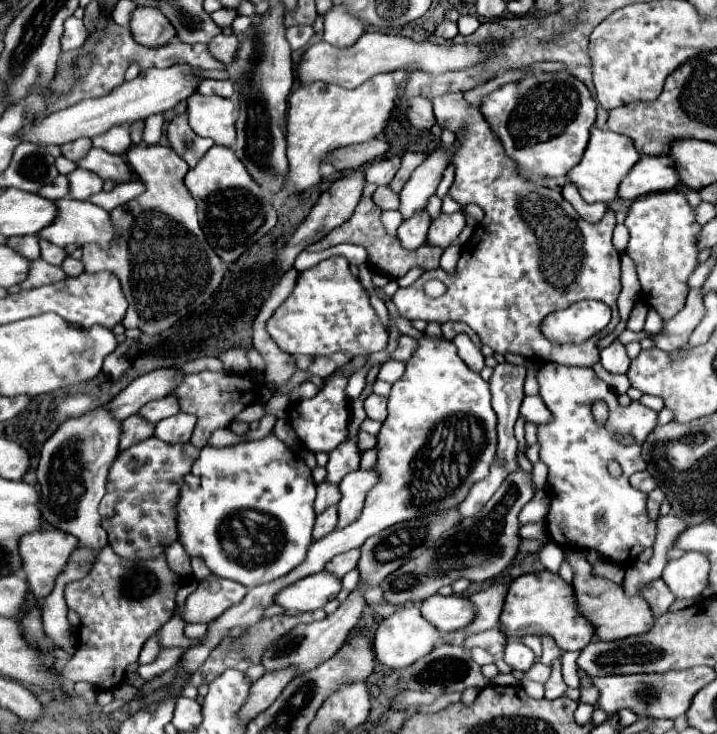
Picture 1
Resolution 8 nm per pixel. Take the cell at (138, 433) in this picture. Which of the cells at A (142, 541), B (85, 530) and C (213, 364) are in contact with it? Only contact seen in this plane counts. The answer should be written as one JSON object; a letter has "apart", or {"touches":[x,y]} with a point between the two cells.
{"A":{"touches":[135,443]},"B":{"touches":[119,437]},"C":"apart"}

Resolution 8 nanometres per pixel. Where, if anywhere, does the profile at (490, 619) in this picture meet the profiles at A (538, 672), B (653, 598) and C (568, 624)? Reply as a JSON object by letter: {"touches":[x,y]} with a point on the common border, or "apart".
{"A":"apart","B":"apart","C":{"touches":[503,604]}}

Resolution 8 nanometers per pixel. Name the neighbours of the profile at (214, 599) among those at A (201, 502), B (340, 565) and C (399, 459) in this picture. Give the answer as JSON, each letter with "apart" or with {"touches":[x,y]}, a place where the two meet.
{"A":{"touches":[230,579]},"B":"apart","C":{"touches":[229,607]}}

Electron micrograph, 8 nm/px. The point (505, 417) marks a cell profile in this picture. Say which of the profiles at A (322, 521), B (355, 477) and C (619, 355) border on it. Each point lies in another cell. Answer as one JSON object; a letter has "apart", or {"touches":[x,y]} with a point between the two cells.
{"A":"apart","B":"apart","C":"apart"}

